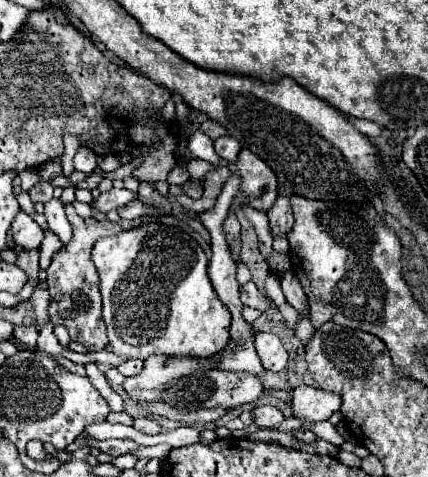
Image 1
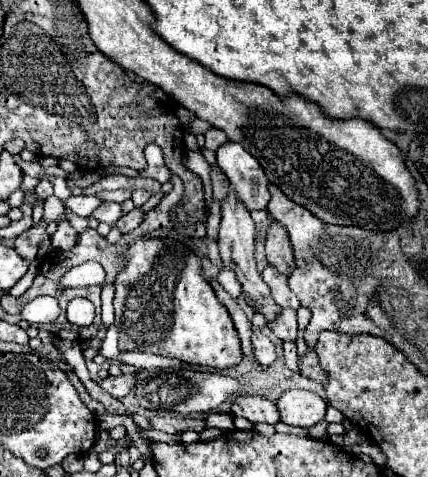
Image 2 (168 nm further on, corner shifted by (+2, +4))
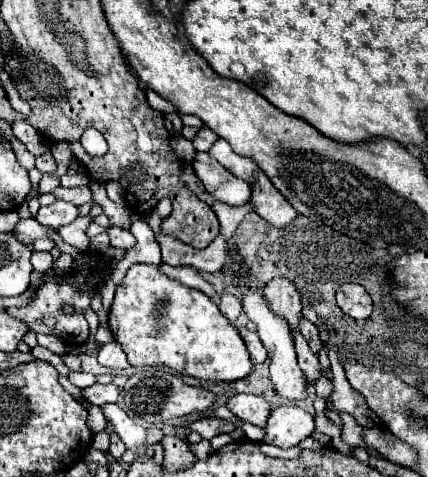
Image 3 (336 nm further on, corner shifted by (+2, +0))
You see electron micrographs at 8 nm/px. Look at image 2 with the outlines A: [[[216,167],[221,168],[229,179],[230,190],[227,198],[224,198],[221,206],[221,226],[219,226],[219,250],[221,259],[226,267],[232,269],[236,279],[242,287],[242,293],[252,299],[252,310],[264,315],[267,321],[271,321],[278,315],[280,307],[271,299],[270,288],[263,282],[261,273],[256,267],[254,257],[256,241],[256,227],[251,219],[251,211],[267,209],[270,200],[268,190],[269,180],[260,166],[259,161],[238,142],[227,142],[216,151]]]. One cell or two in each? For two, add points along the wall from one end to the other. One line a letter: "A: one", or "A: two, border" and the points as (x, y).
A: two, border (230, 189), (240, 201), (250, 212)

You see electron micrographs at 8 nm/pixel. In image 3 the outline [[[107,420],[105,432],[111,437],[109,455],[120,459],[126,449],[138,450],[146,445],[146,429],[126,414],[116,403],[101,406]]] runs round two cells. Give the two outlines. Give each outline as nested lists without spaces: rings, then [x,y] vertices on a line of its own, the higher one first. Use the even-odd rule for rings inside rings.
[[[116,403],[104,404],[101,408],[107,422],[114,427],[116,435],[125,443],[126,449],[137,451],[146,445],[146,429],[137,418],[130,418]]]
[[[107,422],[107,427],[105,428],[105,432],[109,434],[111,437],[110,442],[110,448],[109,448],[109,455],[114,456],[114,458],[120,459],[123,453],[126,450],[125,443],[121,441],[120,436],[116,435],[114,432],[114,427],[110,425],[110,423]]]

